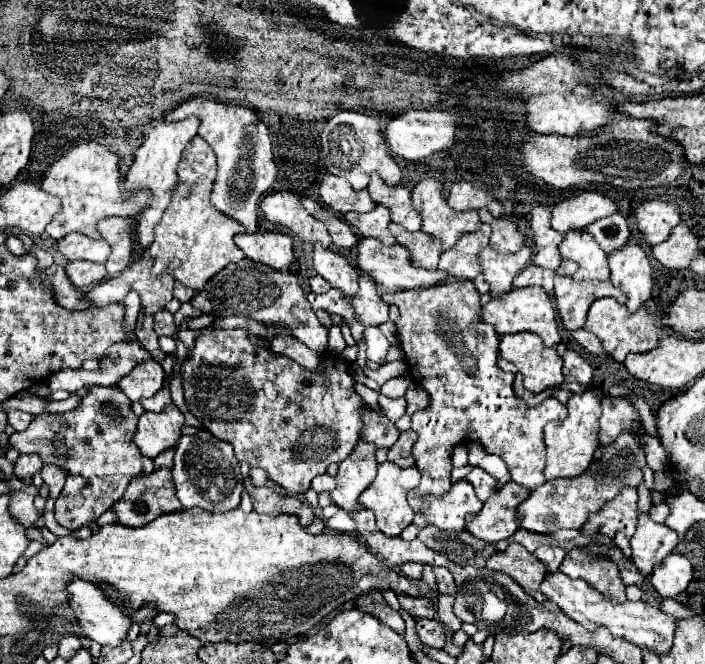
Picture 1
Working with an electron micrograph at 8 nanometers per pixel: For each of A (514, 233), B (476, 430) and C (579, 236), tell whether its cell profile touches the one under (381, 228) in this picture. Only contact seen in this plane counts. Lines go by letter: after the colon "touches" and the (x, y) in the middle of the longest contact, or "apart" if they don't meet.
A: apart
B: apart
C: apart

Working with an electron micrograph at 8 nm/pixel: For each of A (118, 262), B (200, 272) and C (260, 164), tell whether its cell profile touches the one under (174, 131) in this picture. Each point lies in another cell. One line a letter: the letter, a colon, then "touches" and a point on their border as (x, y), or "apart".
A: touches (134, 229)
B: touches (173, 193)
C: touches (184, 118)

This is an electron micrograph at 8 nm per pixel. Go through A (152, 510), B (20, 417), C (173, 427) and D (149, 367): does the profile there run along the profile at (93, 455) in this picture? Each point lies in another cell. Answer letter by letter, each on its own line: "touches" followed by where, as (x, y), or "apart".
A: touches (128, 484)
B: touches (27, 427)
C: touches (136, 445)
D: touches (124, 393)

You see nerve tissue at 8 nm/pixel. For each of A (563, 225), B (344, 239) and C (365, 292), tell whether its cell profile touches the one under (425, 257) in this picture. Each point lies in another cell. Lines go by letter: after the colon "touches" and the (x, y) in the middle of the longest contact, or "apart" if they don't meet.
A: apart
B: apart
C: apart

